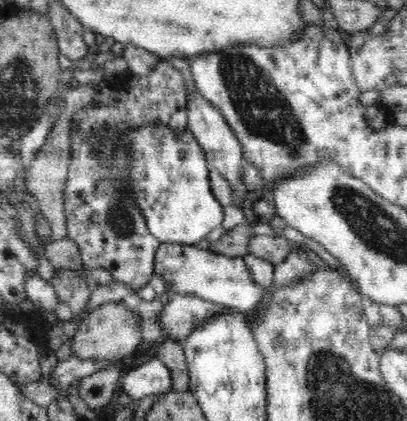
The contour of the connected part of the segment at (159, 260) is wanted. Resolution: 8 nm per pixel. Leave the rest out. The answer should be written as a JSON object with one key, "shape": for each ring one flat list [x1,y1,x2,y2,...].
{"shape":[[161,243,156,251,154,274,159,274,167,283,167,293,194,294,203,300,220,304,240,312,249,312,264,301,269,290,252,279,243,257,230,257,212,253,194,245]]}

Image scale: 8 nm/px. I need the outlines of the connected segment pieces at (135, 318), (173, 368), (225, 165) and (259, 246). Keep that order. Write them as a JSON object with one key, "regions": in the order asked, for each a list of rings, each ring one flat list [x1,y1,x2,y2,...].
{"regions":[[[126,300,95,308,77,326,71,345,73,355,82,360,121,360,140,344,141,324,140,315,132,311,132,306]],[[167,339,161,346,158,346,154,356,164,362,168,371,172,373,172,390,188,391,189,372,182,341]],[[198,92,194,96,187,96,187,98,187,128,192,131,195,140,203,148,210,167,216,168,216,171,220,171,220,174,230,181,232,191,234,191,234,204,231,207,236,211,240,211,243,208,243,200,248,192,240,181,240,171,247,165,244,160,242,145,234,131,228,126,220,110,216,108,216,105,206,101,204,96,201,96]],[[258,234,253,235,248,242,249,253,268,260,268,262,274,265,274,268,294,249,303,251,306,247,290,242,286,237,273,237]]]}

